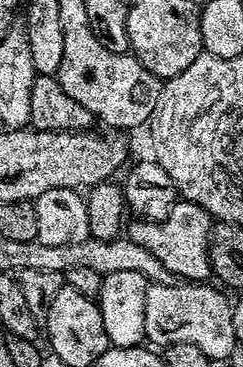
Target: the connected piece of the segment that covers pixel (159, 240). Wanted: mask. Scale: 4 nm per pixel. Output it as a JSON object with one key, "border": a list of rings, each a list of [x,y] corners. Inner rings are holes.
{"border":[[[177,201],[174,209],[170,209],[170,217],[162,221],[136,219],[132,224],[127,224],[126,235],[134,241],[134,245],[142,245],[146,253],[162,261],[162,265],[176,275],[177,280],[204,281],[212,275],[212,266],[208,260],[208,238],[213,222],[213,216],[202,209],[202,205]]]}

